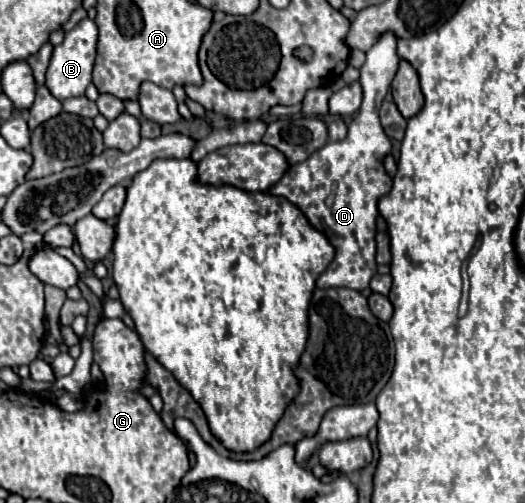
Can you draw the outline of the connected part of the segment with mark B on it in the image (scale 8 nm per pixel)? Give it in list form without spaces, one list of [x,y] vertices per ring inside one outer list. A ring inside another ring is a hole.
[[[82,19],[72,31],[66,33],[64,41],[54,47],[50,67],[46,73],[46,87],[50,93],[64,101],[68,97],[80,97],[84,95],[88,83],[92,81],[92,65],[96,57],[96,39],[98,39],[98,29],[92,19]]]

